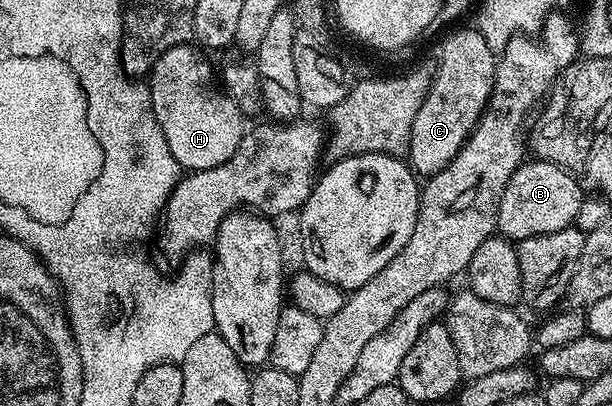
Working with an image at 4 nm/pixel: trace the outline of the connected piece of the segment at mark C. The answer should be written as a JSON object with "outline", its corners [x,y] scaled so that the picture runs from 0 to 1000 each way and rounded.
{"outline":[[[735,71],[735,84],[721,103],[721,135],[711,150],[708,204],[691,246],[691,266],[685,266],[678,283],[678,305],[672,305],[665,397],[688,433],[724,424],[724,414],[743,394],[750,365],[757,365],[779,310],[806,224],[812,165],[809,126],[796,108],[784,71],[743,71]]]}

